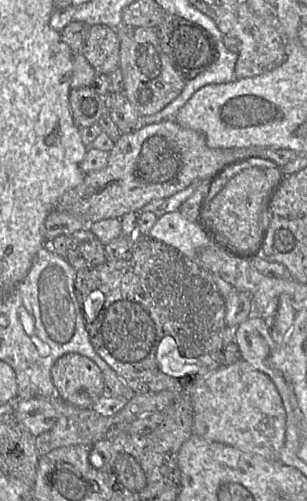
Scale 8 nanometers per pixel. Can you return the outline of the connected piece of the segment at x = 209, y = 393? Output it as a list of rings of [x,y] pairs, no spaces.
[[[239,360],[235,364],[221,366],[200,381],[192,381],[190,387],[184,389],[190,389],[194,435],[259,455],[270,461],[279,461],[286,437],[286,411],[277,387],[268,375],[255,369],[248,362]]]

